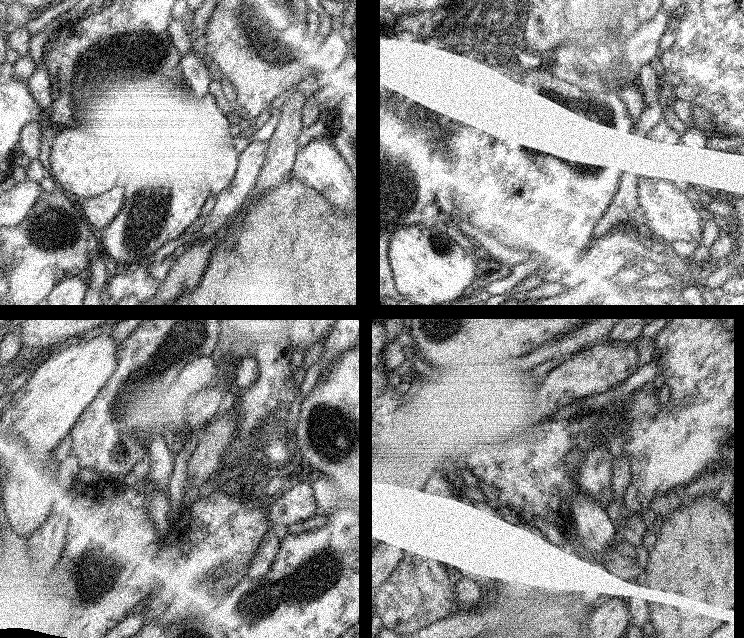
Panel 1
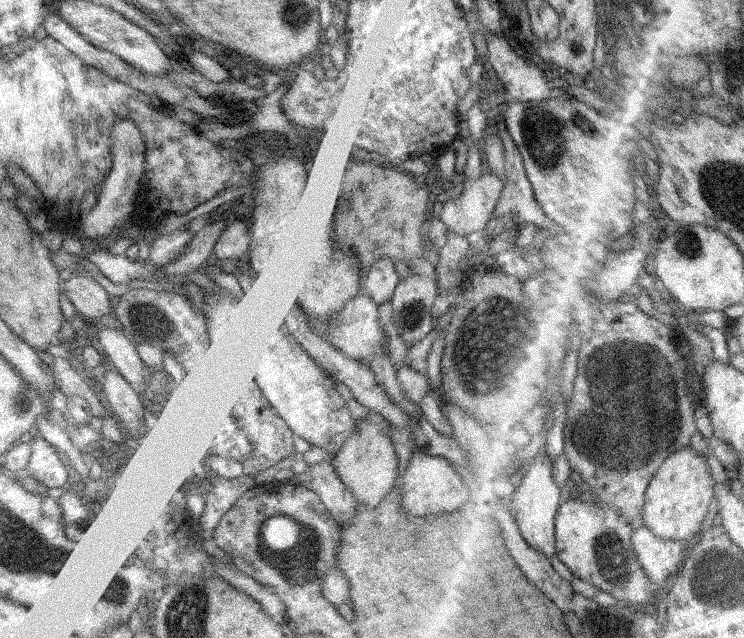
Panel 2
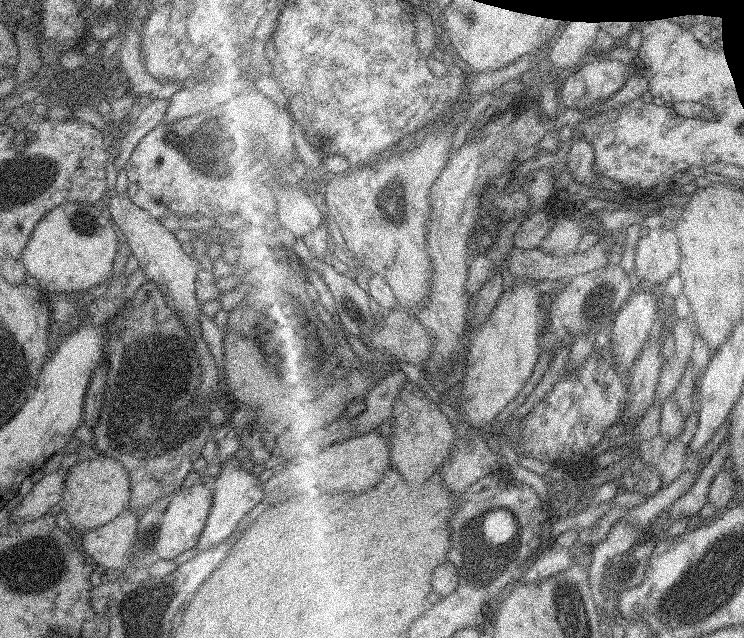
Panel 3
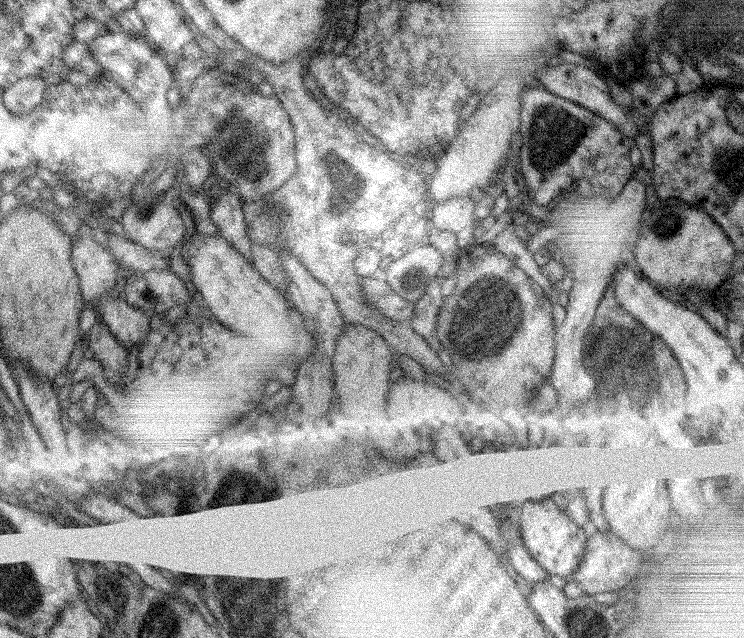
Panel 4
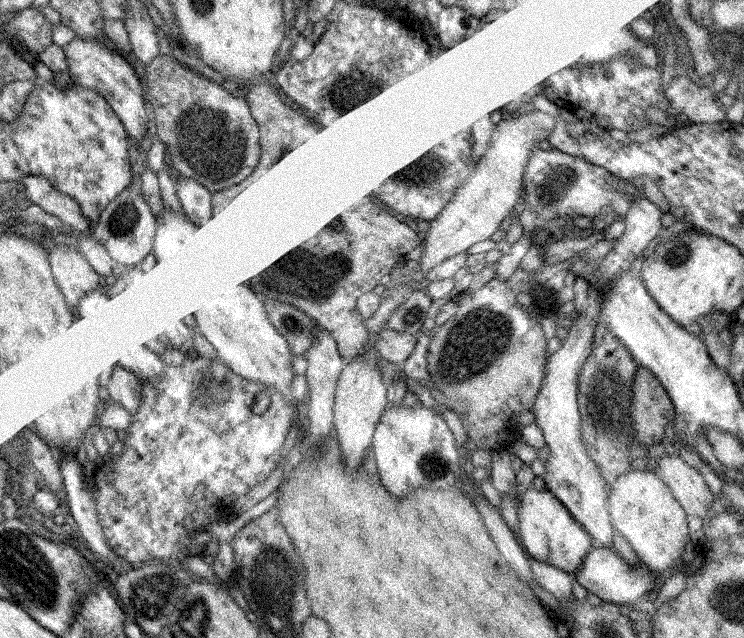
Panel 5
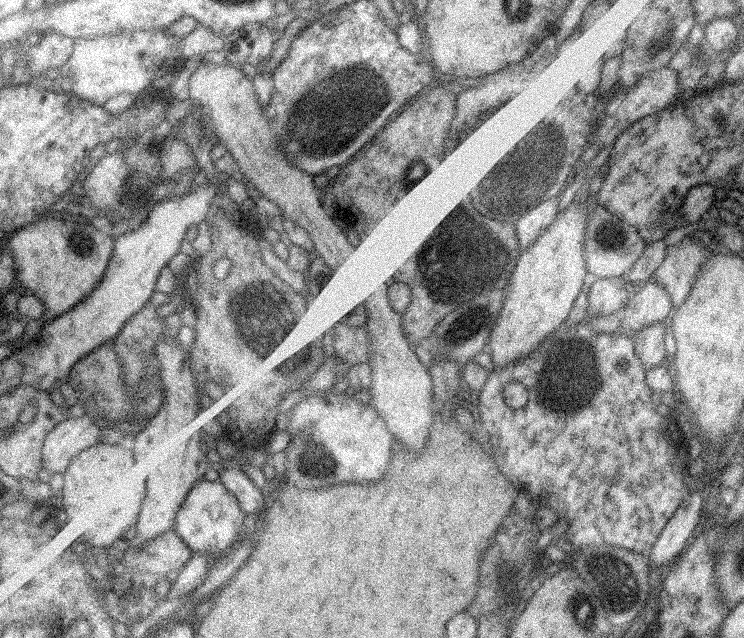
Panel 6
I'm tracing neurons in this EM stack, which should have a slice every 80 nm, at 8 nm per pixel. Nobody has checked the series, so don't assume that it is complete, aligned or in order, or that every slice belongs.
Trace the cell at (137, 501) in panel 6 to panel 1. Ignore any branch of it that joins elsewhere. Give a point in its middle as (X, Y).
(82, 167)

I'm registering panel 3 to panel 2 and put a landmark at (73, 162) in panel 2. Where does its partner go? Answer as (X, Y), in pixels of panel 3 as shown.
(633, 164)

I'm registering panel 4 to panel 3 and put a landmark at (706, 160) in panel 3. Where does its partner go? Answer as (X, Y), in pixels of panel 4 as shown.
(31, 159)

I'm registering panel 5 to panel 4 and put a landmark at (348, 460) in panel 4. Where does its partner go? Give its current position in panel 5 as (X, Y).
(368, 519)

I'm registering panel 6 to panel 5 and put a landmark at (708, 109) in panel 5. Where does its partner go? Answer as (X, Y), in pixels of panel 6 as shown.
(29, 69)

